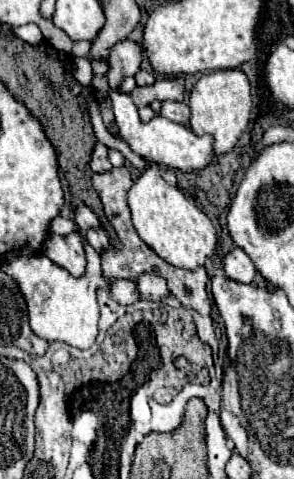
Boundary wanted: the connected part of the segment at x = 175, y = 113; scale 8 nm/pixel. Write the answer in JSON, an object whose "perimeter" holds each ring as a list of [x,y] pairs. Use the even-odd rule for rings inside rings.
{"perimeter":[[[165,101],[161,107],[161,115],[167,117],[173,123],[179,125],[189,125],[189,105],[187,103],[175,103],[175,101]]]}

